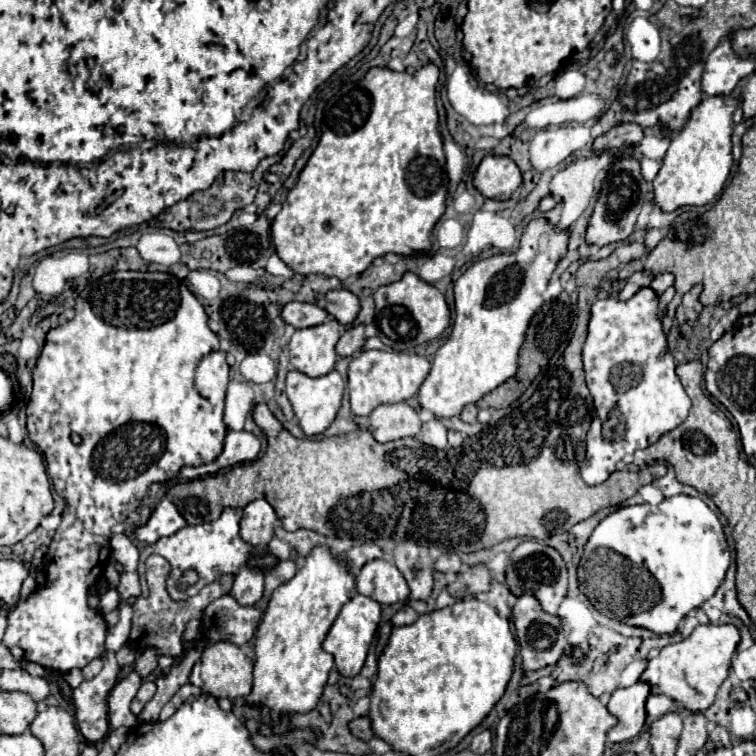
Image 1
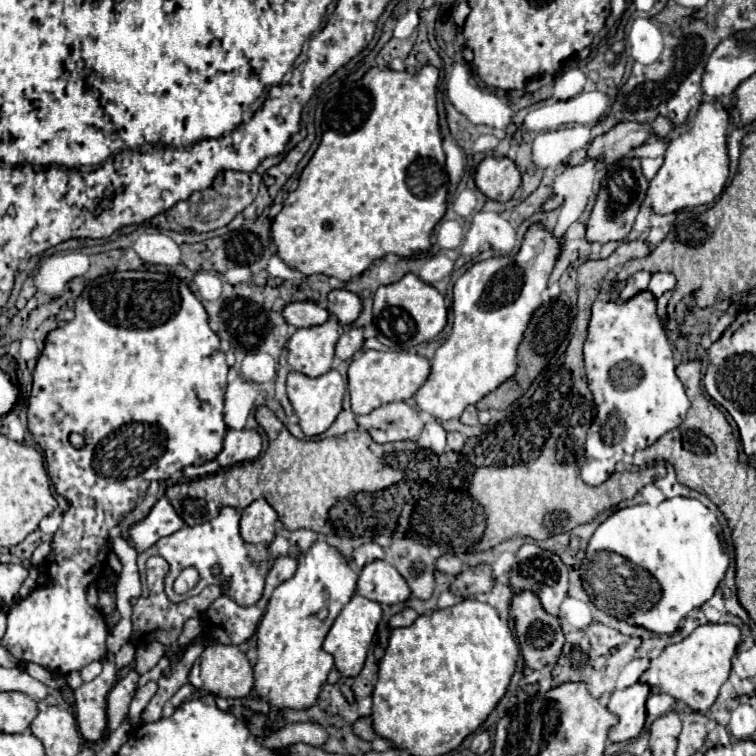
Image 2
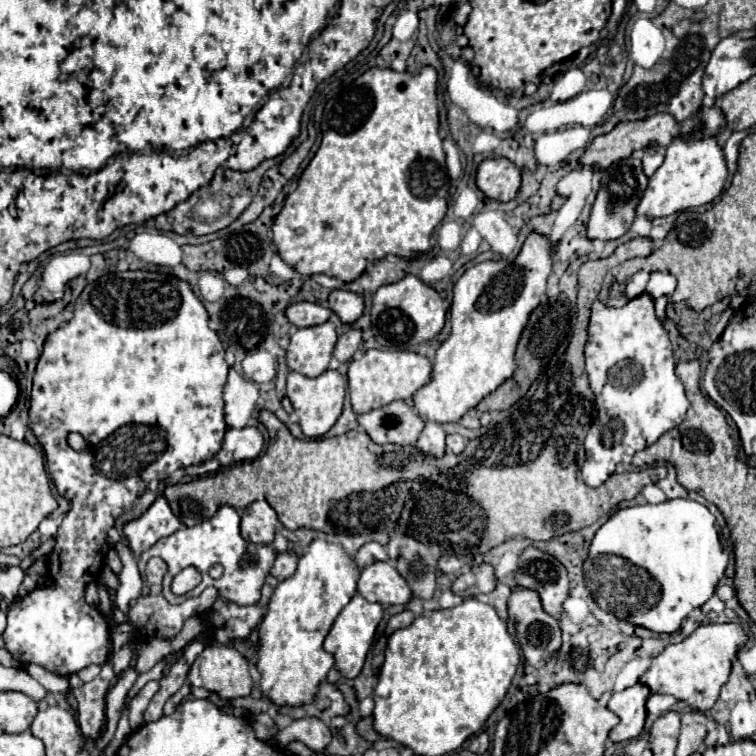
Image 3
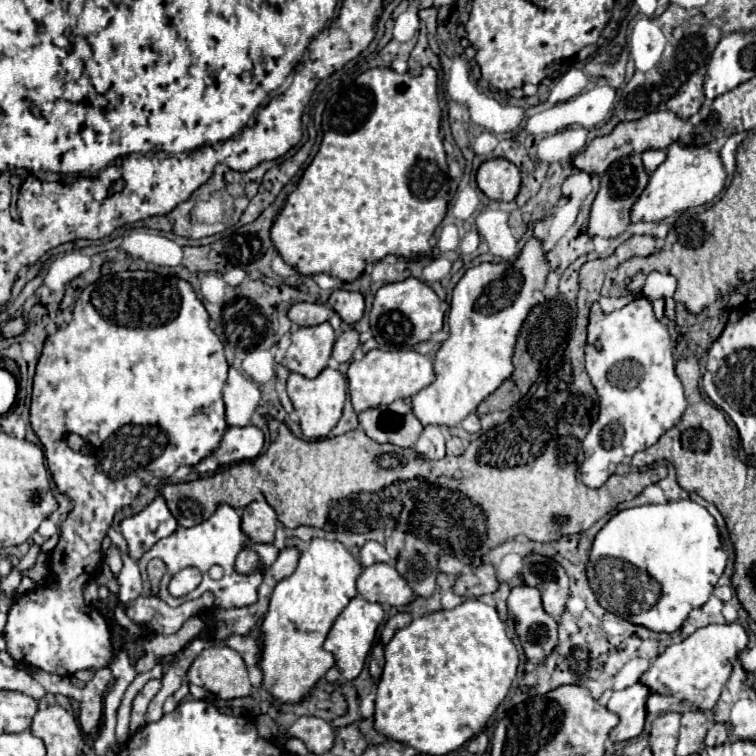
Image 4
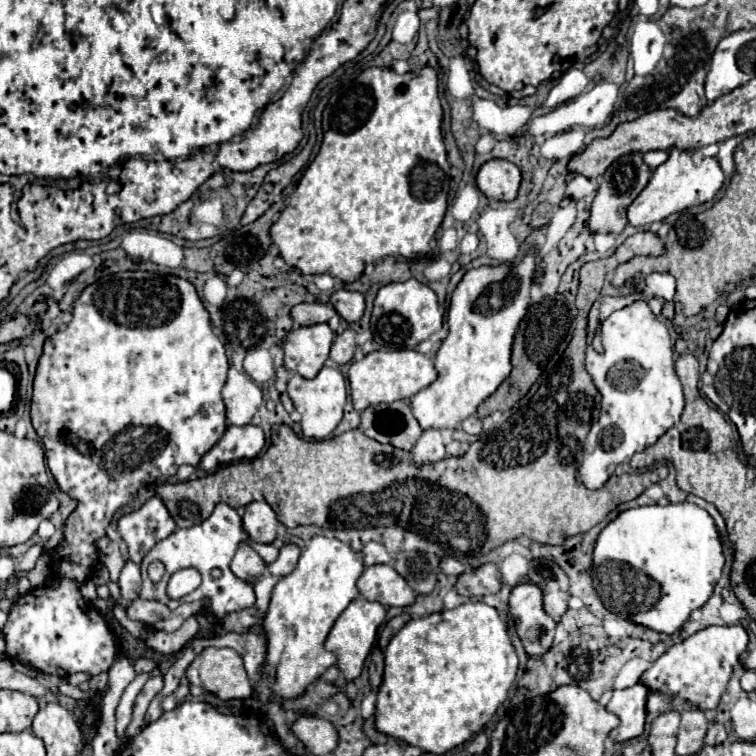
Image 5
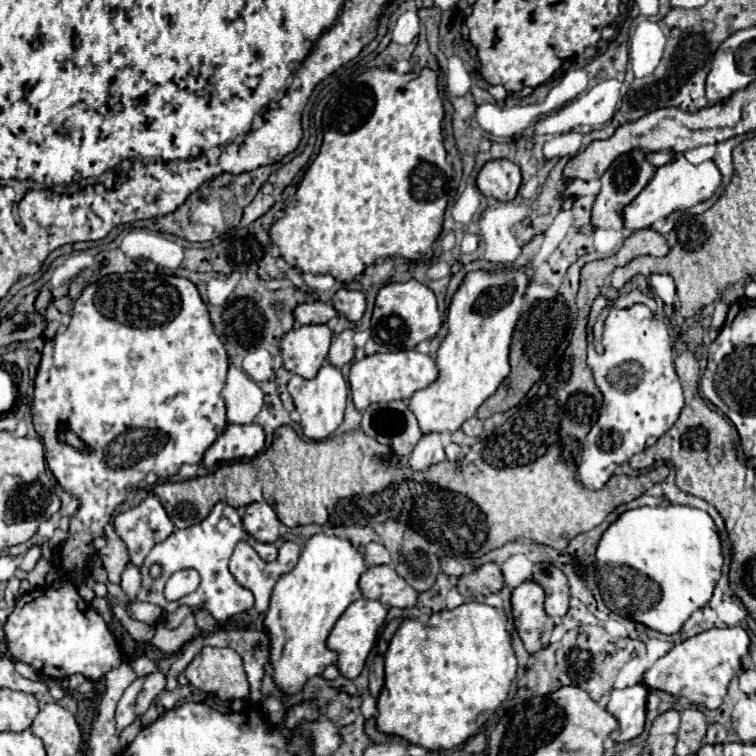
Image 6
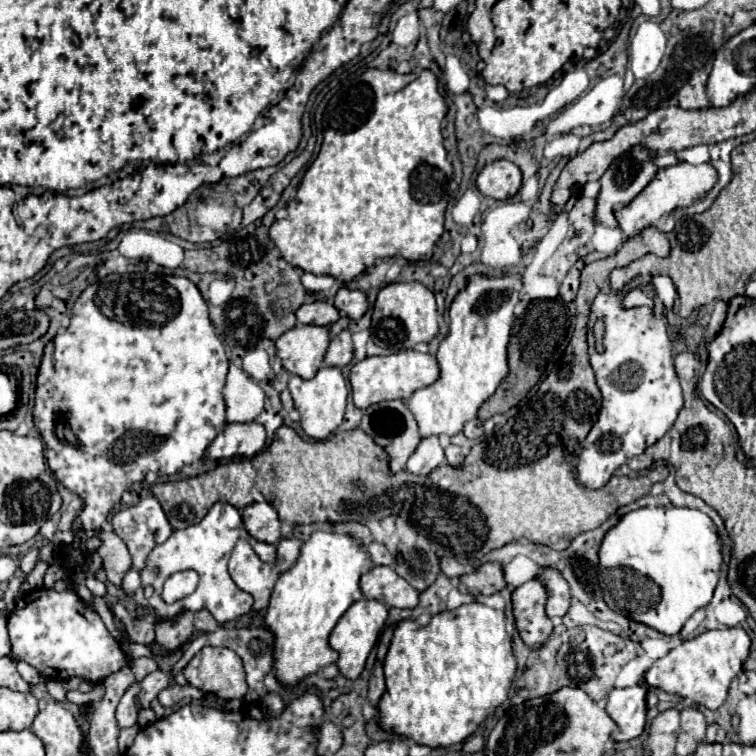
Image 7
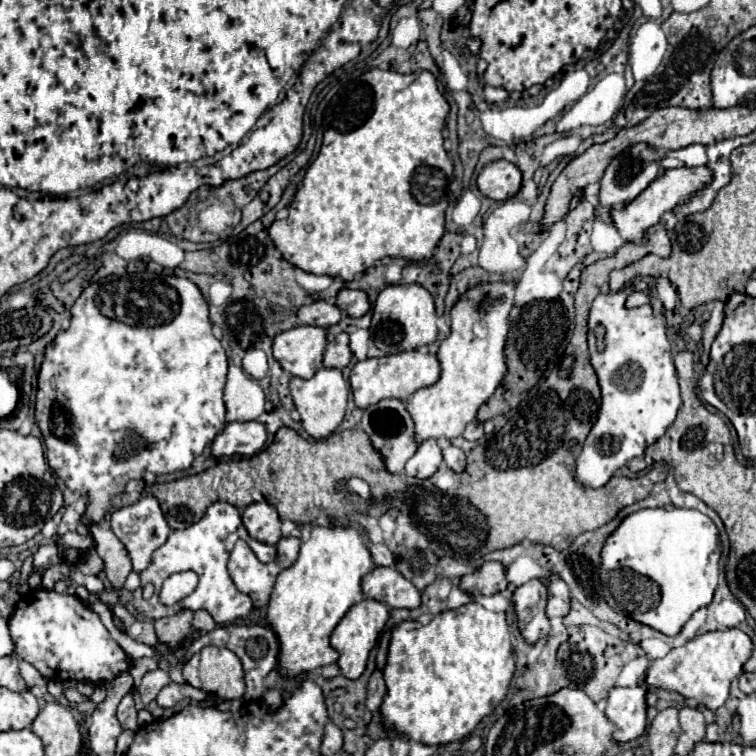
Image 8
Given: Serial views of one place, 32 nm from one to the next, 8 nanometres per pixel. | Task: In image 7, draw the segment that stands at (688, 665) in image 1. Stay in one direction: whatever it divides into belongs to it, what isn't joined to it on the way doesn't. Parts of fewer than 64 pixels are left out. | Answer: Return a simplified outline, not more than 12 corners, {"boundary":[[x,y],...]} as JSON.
{"boundary":[[740,628],[708,630],[644,674],[716,710],[750,654]]}

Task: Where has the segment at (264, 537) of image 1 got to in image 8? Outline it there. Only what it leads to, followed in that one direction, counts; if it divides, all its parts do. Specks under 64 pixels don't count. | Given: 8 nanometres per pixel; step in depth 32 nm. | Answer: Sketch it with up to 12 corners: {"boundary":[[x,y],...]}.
{"boundary":[[268,502],[244,508],[248,534],[264,544],[280,540],[280,518]]}

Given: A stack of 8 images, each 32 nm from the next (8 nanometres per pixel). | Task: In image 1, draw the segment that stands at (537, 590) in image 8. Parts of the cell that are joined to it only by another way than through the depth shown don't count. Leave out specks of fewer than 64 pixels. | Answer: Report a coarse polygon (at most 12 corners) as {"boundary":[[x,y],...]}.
{"boundary":[[532,594],[512,610],[524,670],[556,664],[566,648],[560,618]]}

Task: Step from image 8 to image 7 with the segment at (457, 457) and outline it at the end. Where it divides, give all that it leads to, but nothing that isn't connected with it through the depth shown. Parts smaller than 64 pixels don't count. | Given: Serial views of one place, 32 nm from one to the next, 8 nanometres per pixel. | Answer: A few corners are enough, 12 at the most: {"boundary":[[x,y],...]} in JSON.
{"boundary":[[454,444],[446,446],[446,460],[452,466],[464,462],[464,452]]}

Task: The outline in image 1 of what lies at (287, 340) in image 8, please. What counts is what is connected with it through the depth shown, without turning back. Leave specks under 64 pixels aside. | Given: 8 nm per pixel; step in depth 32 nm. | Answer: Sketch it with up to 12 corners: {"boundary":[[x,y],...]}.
{"boundary":[[342,324],[296,330],[290,364],[306,376],[334,370]]}

